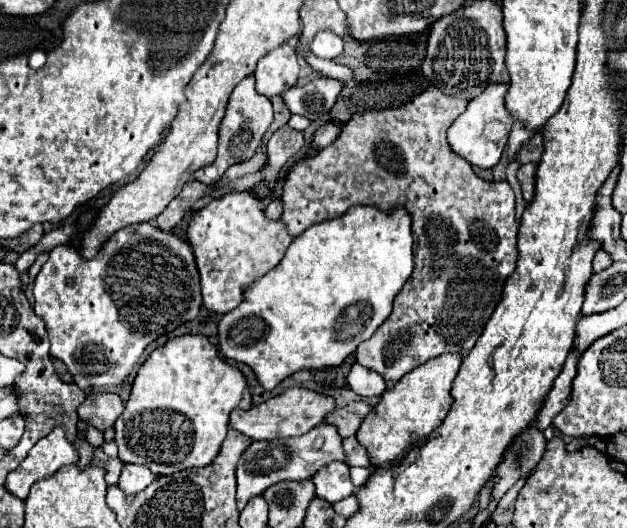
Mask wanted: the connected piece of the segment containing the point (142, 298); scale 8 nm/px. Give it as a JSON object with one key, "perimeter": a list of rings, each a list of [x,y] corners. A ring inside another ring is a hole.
{"perimeter":[[[144,222],[144,224],[132,224],[132,226],[126,226],[122,230],[118,230],[106,244],[104,248],[98,252],[96,258],[92,260],[84,260],[76,248],[72,246],[56,246],[52,252],[50,252],[50,258],[48,262],[42,266],[42,270],[38,272],[36,276],[36,282],[34,282],[34,298],[36,298],[36,304],[34,304],[34,310],[36,314],[42,318],[44,326],[46,326],[46,332],[48,332],[48,338],[50,338],[50,352],[54,358],[62,360],[66,364],[66,368],[70,370],[72,378],[74,378],[74,384],[80,388],[80,390],[86,390],[88,386],[90,388],[108,388],[108,386],[118,386],[126,380],[126,376],[132,372],[132,368],[138,364],[142,352],[146,350],[148,344],[152,344],[156,338],[160,338],[162,334],[168,334],[172,330],[176,330],[180,324],[192,320],[198,316],[200,308],[202,308],[202,294],[200,294],[200,276],[198,276],[198,268],[196,268],[196,262],[194,262],[194,254],[192,254],[192,248],[188,242],[180,240],[178,236],[174,236],[172,232],[162,232],[158,230],[156,226],[152,226],[150,222]]]}

